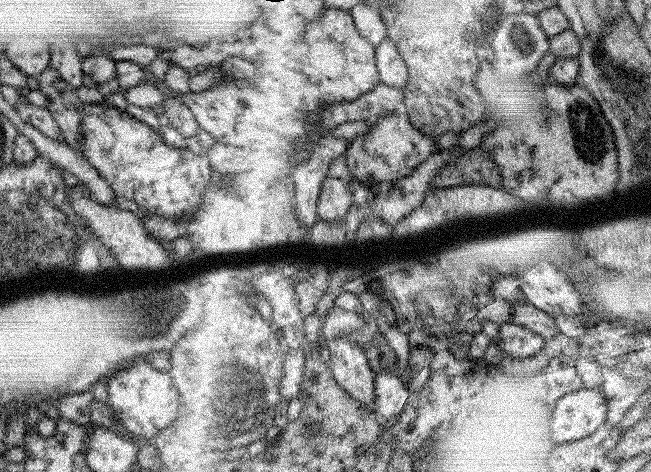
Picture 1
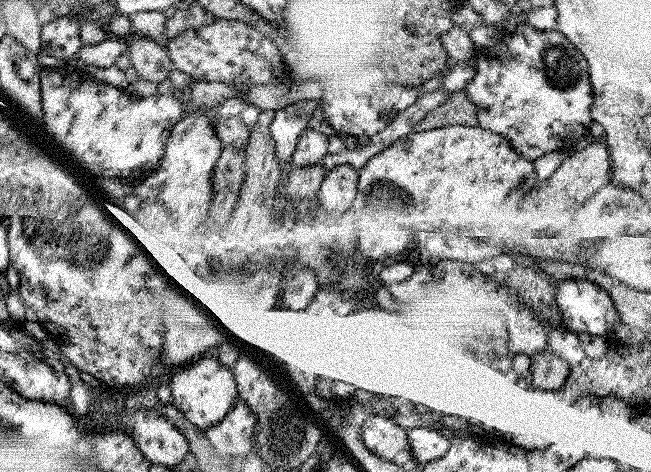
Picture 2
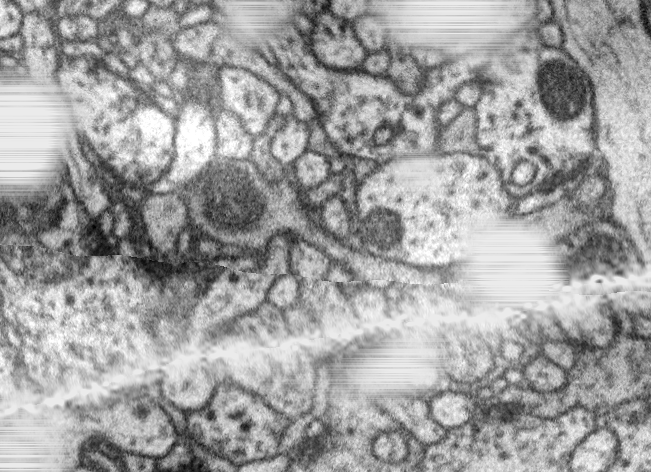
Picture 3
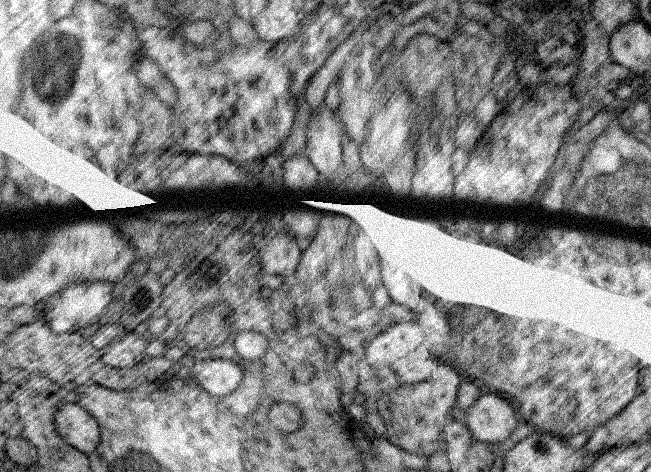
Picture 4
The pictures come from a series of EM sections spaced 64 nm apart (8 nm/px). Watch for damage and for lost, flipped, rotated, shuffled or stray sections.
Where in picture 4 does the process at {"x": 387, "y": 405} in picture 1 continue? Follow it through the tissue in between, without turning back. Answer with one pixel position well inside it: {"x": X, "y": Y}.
{"x": 219, "y": 377}

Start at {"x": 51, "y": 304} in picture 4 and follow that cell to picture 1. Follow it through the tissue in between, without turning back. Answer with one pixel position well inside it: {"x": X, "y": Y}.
{"x": 543, "y": 286}

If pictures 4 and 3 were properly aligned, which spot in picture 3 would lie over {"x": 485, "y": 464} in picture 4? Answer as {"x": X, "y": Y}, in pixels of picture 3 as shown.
{"x": 194, "y": 429}

